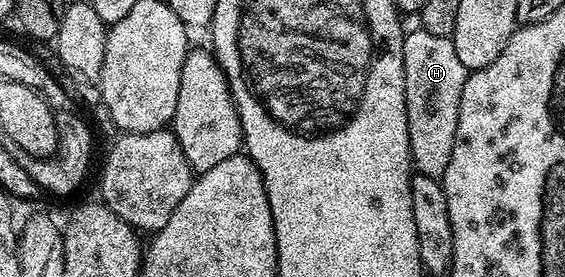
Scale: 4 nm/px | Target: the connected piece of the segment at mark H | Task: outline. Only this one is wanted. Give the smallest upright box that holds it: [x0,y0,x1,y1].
[403,29,467,180]

